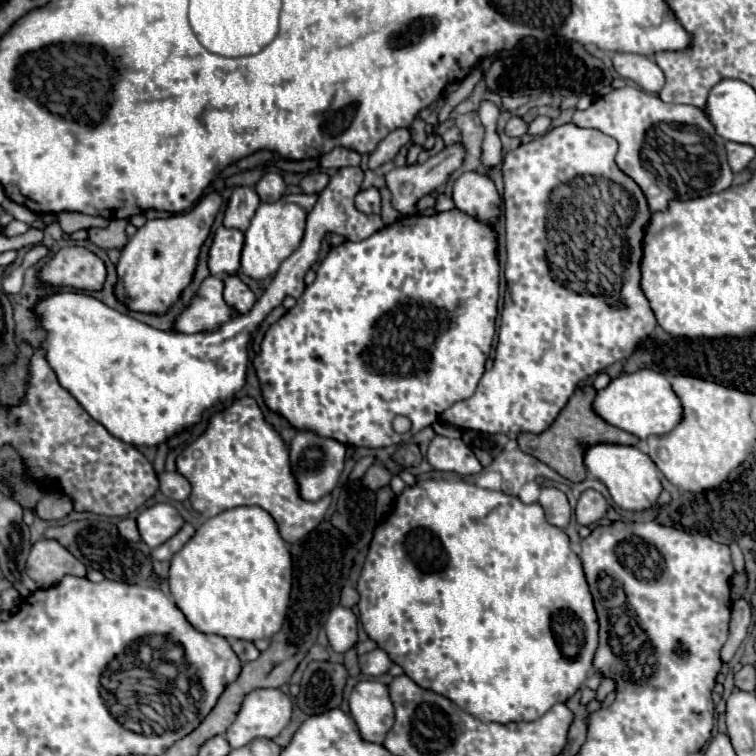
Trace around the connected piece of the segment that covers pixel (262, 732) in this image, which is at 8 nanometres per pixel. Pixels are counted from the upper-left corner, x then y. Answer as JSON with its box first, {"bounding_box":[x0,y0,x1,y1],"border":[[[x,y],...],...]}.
{"bounding_box":[226,689,294,749],"border":[[[254,689],[244,697],[234,723],[226,731],[226,741],[230,743],[232,749],[236,749],[236,747],[248,745],[252,739],[258,739],[258,737],[274,739],[290,723],[292,709],[294,709],[292,699],[280,689]]]}

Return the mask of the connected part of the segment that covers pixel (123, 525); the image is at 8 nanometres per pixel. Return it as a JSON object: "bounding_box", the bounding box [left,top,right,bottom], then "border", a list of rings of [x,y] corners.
{"bounding_box":[118,517,140,541],"border":[[[132,517],[120,519],[118,521],[118,531],[128,541],[140,541],[140,535],[138,535],[138,529],[136,529],[136,521]]]}

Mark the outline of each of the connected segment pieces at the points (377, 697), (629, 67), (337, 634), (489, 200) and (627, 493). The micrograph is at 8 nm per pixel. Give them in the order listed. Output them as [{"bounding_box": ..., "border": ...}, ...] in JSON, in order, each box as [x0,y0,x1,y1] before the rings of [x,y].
[{"bounding_box":[350,681,394,743],"border":[[[360,681],[350,695],[350,715],[366,741],[382,743],[394,725],[388,687],[378,681]]]},{"bounding_box":[612,53,664,93],"border":[[[612,53],[612,63],[620,77],[634,81],[648,93],[660,93],[664,87],[664,73],[650,57],[636,53]]]},{"bounding_box":[326,605,358,653],"border":[[[342,605],[334,607],[326,619],[326,635],[330,641],[330,647],[338,653],[348,651],[352,645],[356,645],[356,631],[358,631],[358,621],[352,609],[346,609]]]},{"bounding_box":[452,171,500,225],"border":[[[466,171],[454,181],[452,199],[458,209],[468,215],[486,221],[490,225],[496,223],[500,213],[500,195],[494,187],[494,181],[486,173]]]},{"bounding_box":[584,443,662,511],"border":[[[596,443],[584,451],[586,471],[598,477],[610,491],[614,503],[628,511],[648,509],[660,495],[662,483],[658,479],[658,467],[654,461],[634,445],[616,445],[616,443]]]}]

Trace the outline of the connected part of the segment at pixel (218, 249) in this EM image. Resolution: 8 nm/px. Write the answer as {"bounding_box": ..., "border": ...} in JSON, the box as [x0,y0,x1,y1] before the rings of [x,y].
{"bounding_box":[210,227,244,277],"border":[[[218,227],[210,247],[210,273],[214,277],[236,273],[240,269],[240,255],[244,247],[244,233],[238,229]]]}

